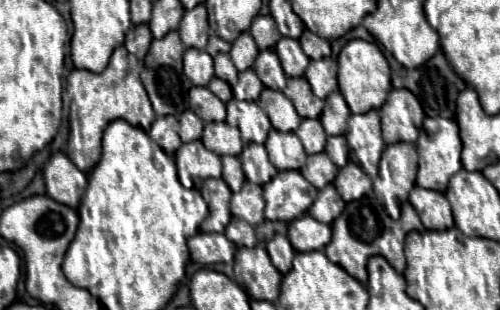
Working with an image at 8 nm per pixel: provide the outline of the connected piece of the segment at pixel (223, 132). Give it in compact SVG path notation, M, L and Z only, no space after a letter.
M207 122L201 140L207 150L213 150L219 156L239 156L243 150L239 130L227 122Z

